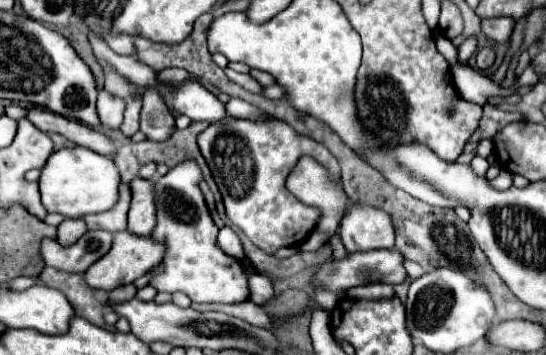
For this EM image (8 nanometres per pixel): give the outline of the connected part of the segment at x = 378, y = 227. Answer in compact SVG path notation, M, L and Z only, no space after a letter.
M354 205L340 221L340 239L348 253L394 247L394 227L382 209Z

